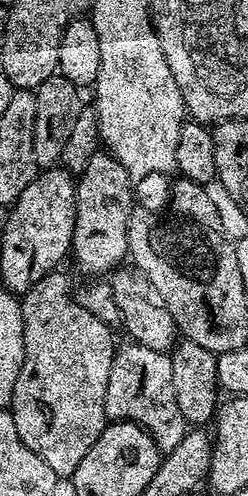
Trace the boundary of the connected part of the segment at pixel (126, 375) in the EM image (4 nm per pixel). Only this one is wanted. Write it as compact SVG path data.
M126 341L121 347L116 348L113 357L113 368L111 369L111 377L107 377L107 397L105 398L105 418L109 421L129 421L134 418L136 411L161 411L153 419L153 427L151 426L151 434L156 440L158 448L162 452L169 452L173 448L175 442L175 434L173 435L173 423L169 420L169 413L176 412L175 388L169 378L171 377L172 361L168 354L148 348L147 345L139 344L134 341Z

